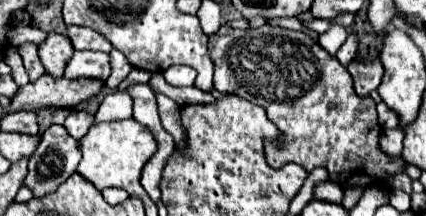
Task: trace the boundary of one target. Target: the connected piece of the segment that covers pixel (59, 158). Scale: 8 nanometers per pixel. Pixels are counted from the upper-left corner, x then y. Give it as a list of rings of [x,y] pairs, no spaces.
[[[52,125],[42,135],[38,149],[30,157],[28,175],[24,187],[28,187],[34,199],[42,199],[56,191],[80,163],[78,141],[72,139],[62,125]]]

